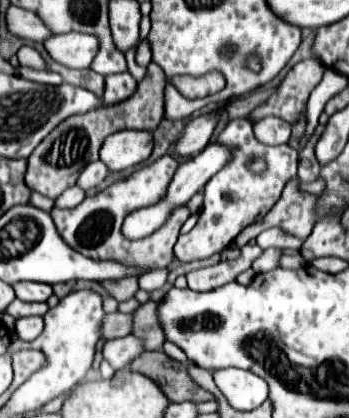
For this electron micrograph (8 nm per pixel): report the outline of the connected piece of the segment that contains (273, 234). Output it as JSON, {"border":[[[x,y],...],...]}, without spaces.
{"border":[[[270,228],[259,234],[256,243],[265,250],[267,247],[277,247],[281,249],[292,248],[301,250],[302,243],[298,238],[284,233],[279,228]]]}

